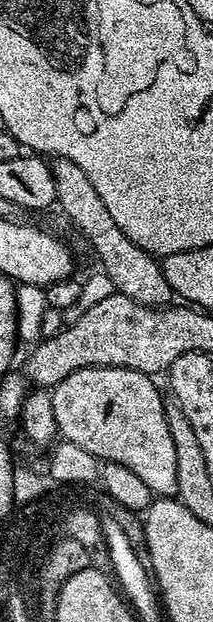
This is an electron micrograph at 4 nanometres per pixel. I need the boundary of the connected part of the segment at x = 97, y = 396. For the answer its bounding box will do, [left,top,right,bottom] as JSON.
[51,368,180,498]

